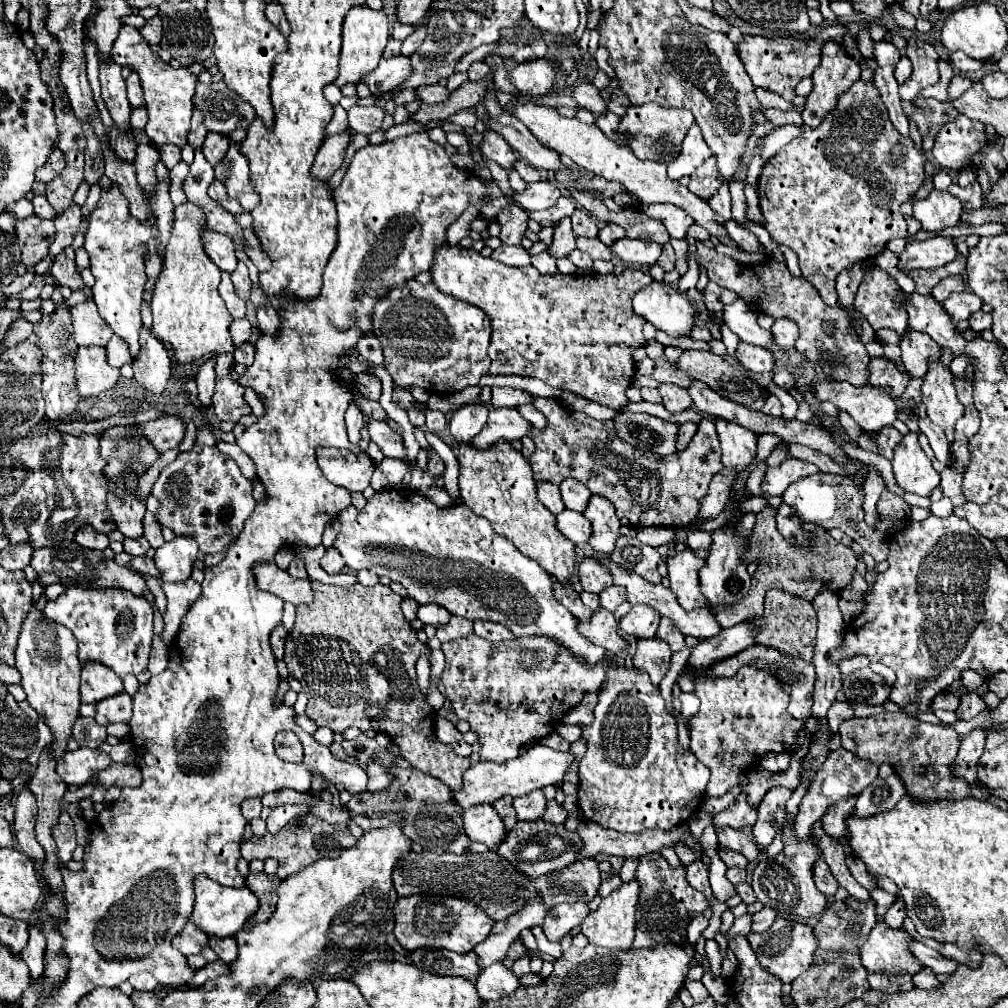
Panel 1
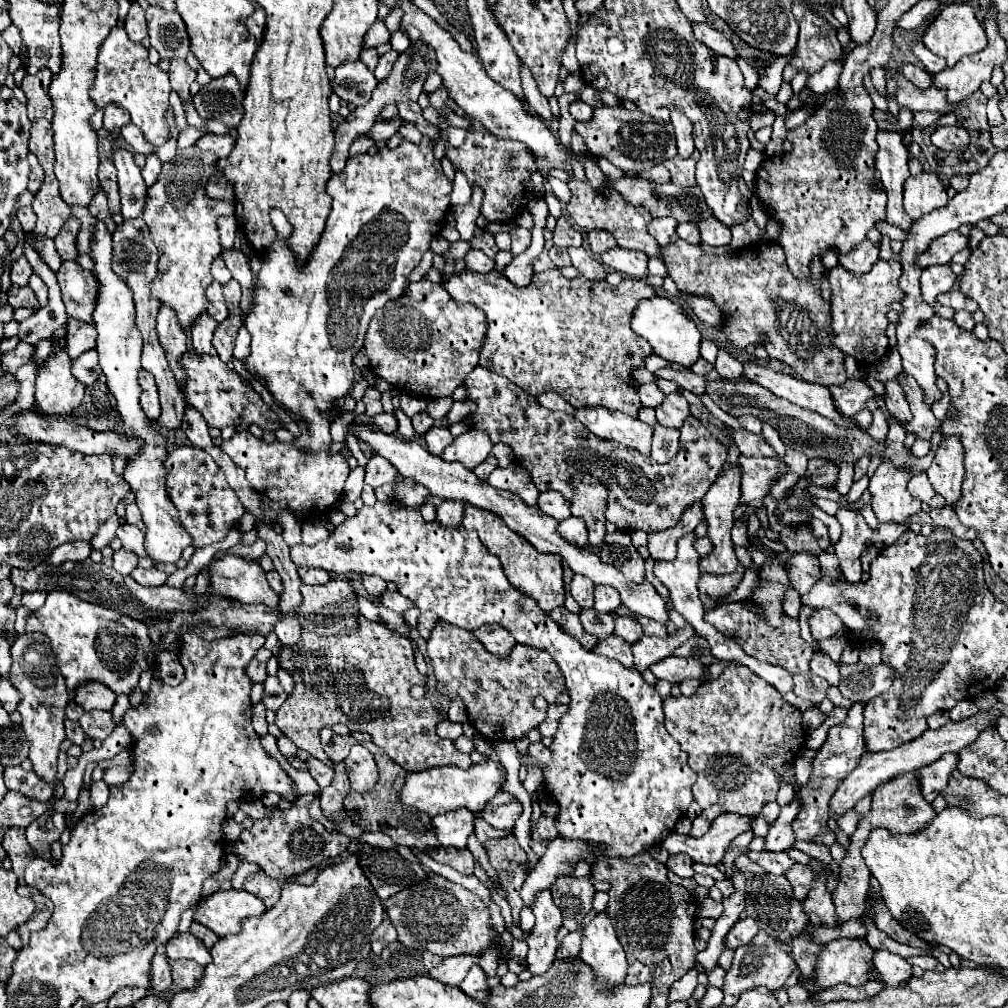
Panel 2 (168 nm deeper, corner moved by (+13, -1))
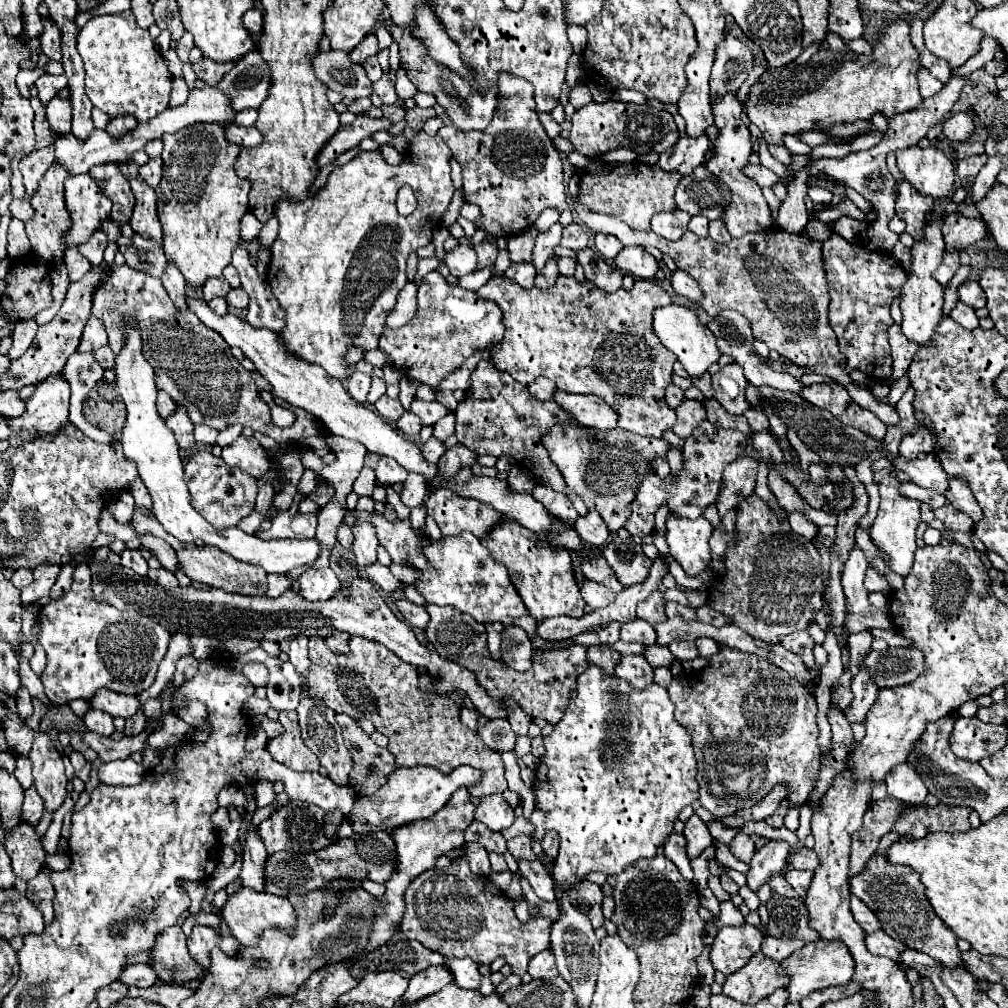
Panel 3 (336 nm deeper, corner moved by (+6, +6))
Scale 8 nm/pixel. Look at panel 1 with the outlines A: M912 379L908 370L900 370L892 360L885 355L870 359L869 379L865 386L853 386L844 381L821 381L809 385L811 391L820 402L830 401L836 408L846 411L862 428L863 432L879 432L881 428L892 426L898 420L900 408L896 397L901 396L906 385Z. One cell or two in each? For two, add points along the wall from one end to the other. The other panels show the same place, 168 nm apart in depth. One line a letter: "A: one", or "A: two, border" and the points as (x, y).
A: two, border (867, 384), (876, 387), (886, 386), (895, 397)

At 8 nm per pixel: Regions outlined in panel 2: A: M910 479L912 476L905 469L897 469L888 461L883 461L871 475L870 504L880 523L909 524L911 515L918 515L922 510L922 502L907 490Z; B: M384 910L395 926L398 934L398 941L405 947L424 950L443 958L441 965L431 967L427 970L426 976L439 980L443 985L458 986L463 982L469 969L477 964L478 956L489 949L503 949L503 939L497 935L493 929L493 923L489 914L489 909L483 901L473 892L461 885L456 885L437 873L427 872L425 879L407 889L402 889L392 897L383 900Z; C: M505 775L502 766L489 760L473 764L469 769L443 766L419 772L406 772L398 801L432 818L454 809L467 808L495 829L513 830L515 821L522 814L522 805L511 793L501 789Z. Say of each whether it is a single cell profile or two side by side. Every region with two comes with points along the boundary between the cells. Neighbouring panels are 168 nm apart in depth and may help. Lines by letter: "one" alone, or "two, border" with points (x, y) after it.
A: one
B: two, border (477, 956), (475, 954), (461, 954), (443, 958)
C: two, border (500, 788), (488, 801), (477, 815)

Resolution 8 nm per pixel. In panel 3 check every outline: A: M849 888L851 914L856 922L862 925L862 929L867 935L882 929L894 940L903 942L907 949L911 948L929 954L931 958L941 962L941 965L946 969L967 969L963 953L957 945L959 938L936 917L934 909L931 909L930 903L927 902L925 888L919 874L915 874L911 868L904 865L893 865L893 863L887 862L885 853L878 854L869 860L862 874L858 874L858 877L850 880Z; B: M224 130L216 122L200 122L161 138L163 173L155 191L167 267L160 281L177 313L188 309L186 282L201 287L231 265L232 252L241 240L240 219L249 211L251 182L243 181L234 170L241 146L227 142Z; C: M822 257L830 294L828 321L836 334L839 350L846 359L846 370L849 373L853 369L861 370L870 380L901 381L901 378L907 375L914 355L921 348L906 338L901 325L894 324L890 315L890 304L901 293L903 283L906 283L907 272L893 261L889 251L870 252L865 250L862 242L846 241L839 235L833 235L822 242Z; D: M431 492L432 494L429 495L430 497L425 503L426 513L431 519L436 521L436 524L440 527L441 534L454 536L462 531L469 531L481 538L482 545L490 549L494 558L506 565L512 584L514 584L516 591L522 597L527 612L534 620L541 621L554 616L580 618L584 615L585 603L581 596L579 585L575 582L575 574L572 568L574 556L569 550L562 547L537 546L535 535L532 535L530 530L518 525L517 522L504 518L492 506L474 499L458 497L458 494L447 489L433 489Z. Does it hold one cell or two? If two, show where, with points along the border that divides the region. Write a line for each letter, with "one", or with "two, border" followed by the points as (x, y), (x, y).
A: two, border (851, 895), (855, 895), (874, 914), (881, 928)
B: two, border (167, 263), (170, 262), (186, 281)
C: two, border (892, 322), (887, 328), (892, 358), (890, 378)
D: two, border (504, 518), (499, 519), (481, 538)

